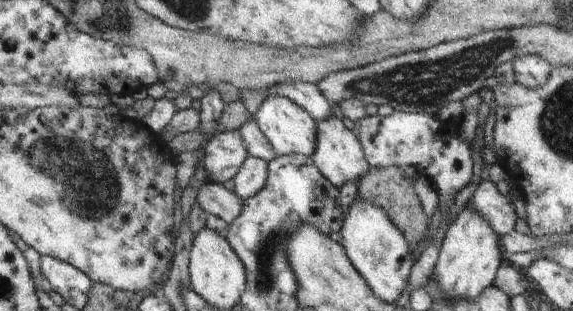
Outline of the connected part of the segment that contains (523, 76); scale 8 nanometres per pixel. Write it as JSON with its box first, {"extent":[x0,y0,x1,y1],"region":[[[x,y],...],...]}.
{"extent":[511,54,552,88],"region":[[[535,54],[517,56],[511,60],[515,80],[526,88],[539,88],[549,80],[552,67],[547,60]]]}

